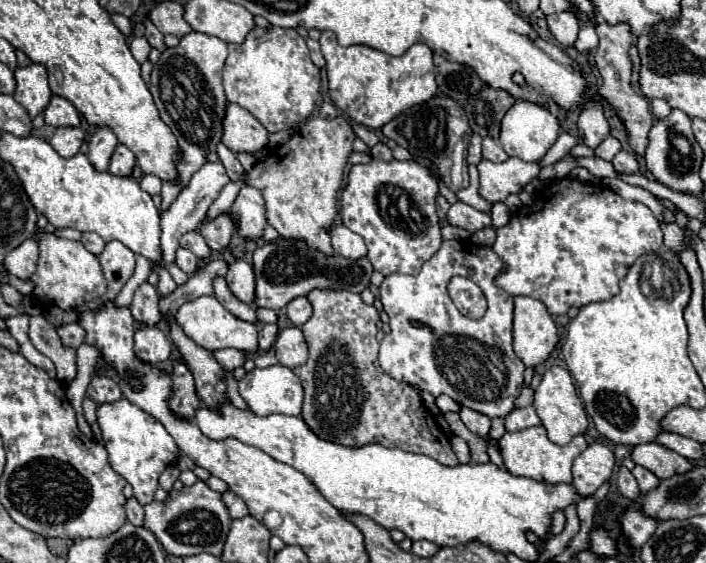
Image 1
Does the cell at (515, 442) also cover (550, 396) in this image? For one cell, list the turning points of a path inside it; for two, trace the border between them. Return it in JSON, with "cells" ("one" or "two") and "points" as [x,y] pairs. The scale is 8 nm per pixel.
{"cells":"two","points":[[541,424],[546,428],[548,439],[552,443],[556,443],[556,445],[564,446],[570,444],[570,441],[576,435],[584,434]]}

